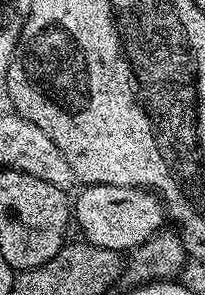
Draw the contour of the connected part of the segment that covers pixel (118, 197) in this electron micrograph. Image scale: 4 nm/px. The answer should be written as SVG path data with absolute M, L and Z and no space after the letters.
M86 185L80 191L71 213L76 228L78 225L85 236L82 238L95 247L107 247L116 253L132 251L154 236L164 226L161 224L166 224L167 210L161 198L147 189Z

